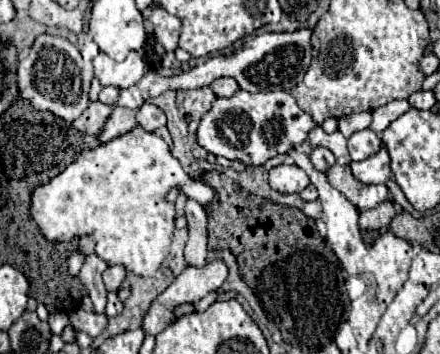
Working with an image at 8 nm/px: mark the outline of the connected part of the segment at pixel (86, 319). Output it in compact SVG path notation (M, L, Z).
M73 311L71 315L71 325L77 331L85 331L91 337L97 337L103 333L105 325L107 325L107 317L105 315L97 315L97 313L87 313L87 311Z

